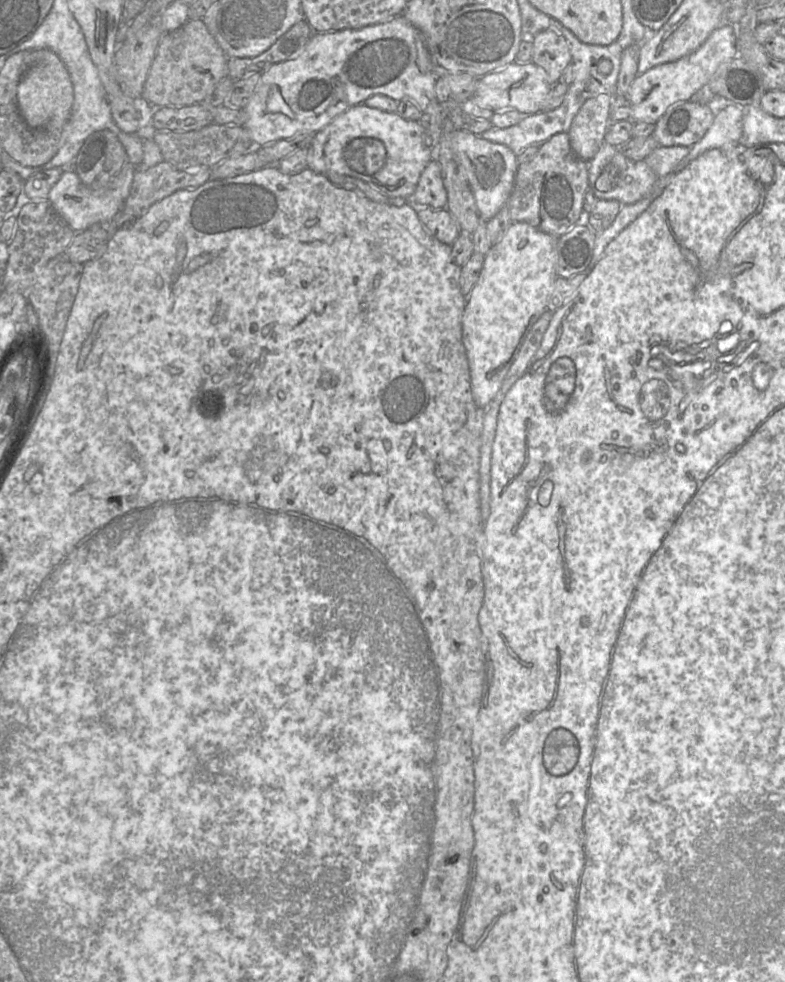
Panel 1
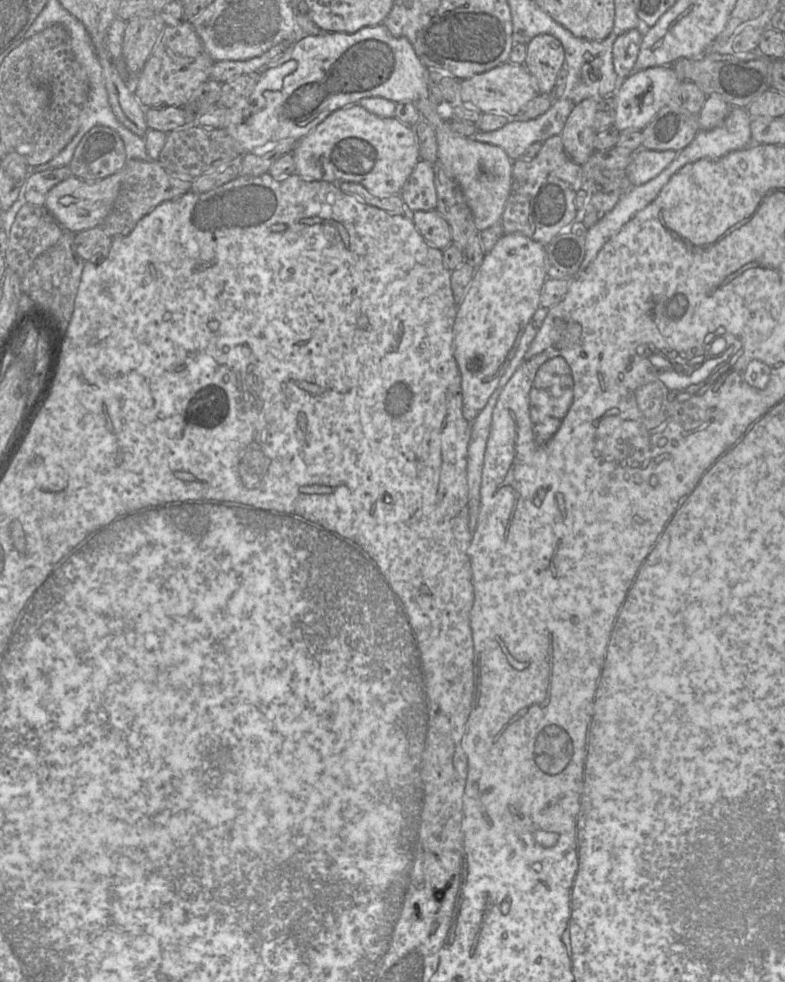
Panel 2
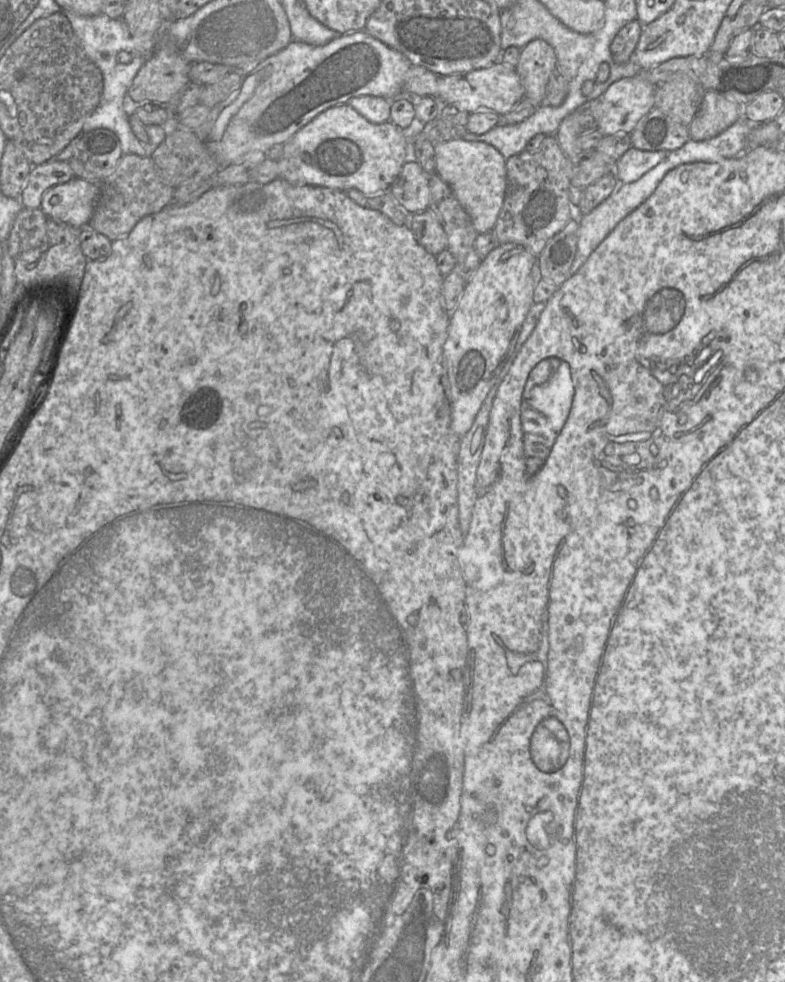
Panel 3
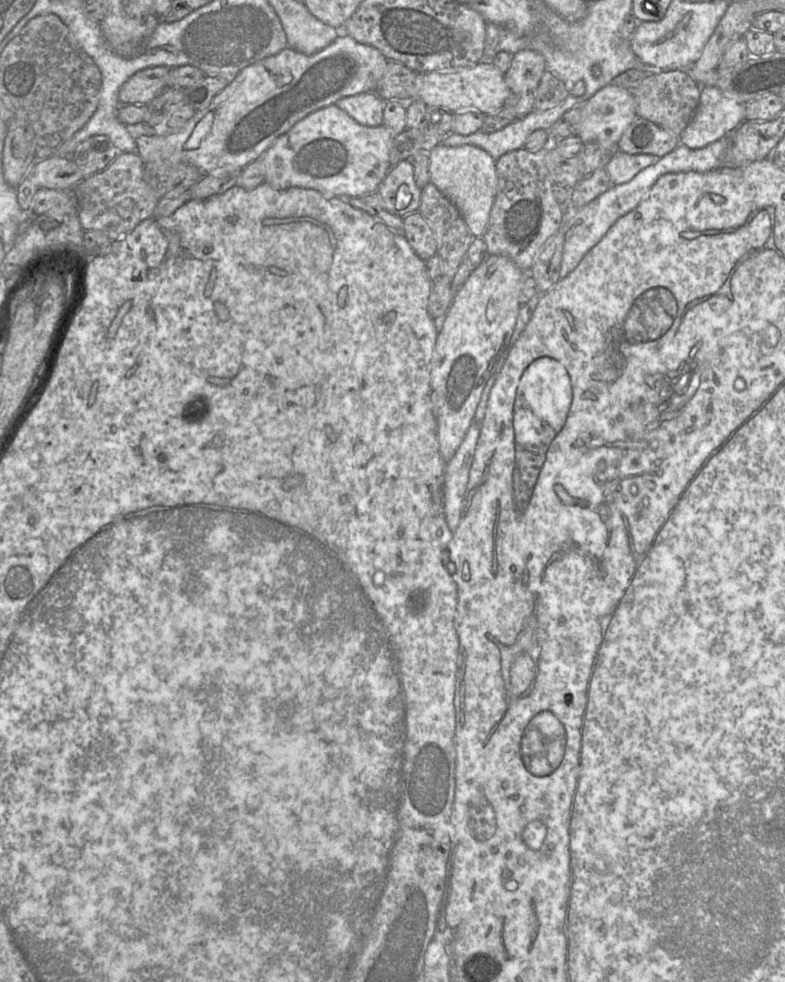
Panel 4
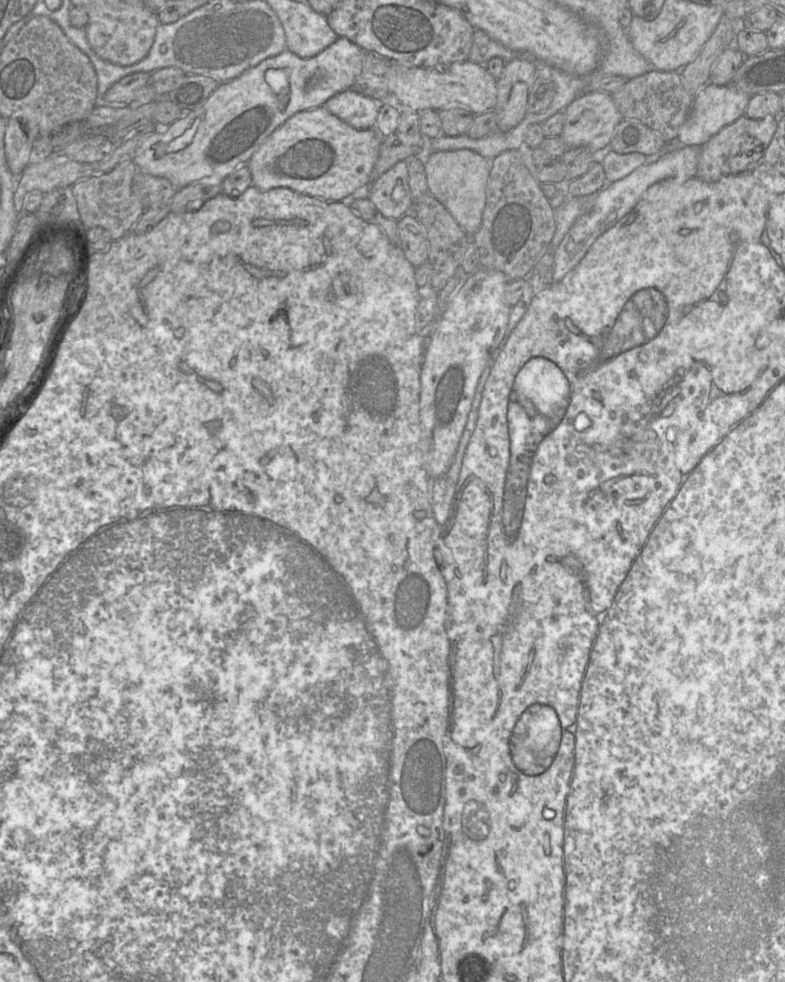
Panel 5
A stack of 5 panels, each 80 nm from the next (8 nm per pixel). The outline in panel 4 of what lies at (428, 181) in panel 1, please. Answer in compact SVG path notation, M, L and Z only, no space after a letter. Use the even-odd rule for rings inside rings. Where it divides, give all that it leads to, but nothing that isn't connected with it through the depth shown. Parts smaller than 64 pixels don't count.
M402 160L392 167L376 192L382 198L383 207L392 214L405 217L420 207L422 189L415 182L409 160Z

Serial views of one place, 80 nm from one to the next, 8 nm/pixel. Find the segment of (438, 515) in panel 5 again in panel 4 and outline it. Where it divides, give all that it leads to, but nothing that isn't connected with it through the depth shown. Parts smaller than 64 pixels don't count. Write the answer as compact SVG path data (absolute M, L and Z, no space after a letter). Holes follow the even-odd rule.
M491 376L486 382L475 415L462 443L453 458L446 465L444 475L444 508L451 531L457 527L462 517L469 473L493 383L494 376Z

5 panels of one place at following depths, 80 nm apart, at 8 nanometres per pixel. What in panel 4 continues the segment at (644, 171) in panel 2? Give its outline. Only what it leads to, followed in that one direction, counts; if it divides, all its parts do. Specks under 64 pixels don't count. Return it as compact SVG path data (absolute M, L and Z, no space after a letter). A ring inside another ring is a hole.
M617 150L607 163L605 169L612 185L630 181L641 170L652 165L659 157L651 154L628 154Z

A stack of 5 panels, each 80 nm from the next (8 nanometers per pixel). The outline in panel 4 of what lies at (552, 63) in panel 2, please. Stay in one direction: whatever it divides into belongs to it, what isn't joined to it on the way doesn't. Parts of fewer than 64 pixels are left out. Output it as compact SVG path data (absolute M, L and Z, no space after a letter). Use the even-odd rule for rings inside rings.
M529 49L515 53L510 68L504 74L510 93L503 109L514 114L516 119L522 118L532 112L534 110L535 93L545 71L545 59L541 53Z

